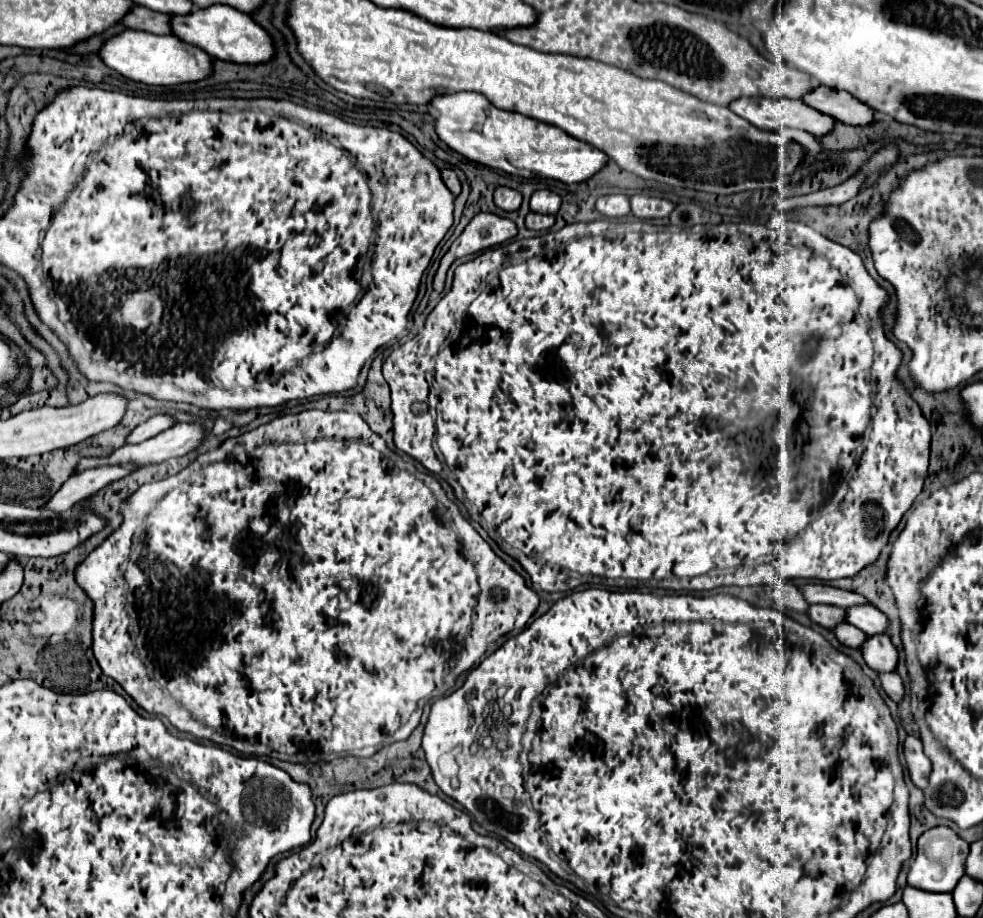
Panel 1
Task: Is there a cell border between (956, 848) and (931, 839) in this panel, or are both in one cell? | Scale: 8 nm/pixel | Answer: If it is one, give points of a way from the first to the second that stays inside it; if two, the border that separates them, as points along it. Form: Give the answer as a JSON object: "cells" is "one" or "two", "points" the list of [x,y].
{"cells":"one","points":[[944,843]]}

